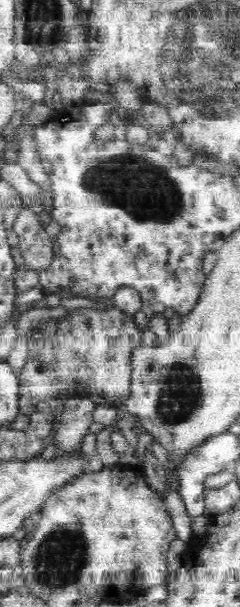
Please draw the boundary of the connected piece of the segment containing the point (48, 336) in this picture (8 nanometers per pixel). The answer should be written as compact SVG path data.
M114 305L107 309L89 309L87 307L68 310L67 315L56 321L45 320L27 339L28 356L18 377L20 387L21 411L33 408L39 401L52 402L64 392L77 389L90 395L96 394L113 402L123 402L130 398L132 368L130 367L131 349L140 344L142 332L134 322L132 315Z

